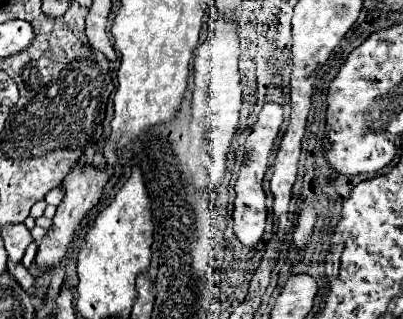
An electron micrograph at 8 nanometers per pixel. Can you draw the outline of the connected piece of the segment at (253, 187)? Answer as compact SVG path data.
M267 103L261 109L259 119L253 125L253 131L247 137L247 143L245 143L245 161L243 161L245 167L241 167L239 179L235 183L237 197L235 197L235 209L233 209L233 229L235 229L237 239L243 245L249 245L249 247L261 241L265 225L267 225L267 207L265 207L267 197L265 197L265 191L263 191L263 177L267 173L269 155L271 155L275 137L279 135L279 129L283 125L283 119L285 119L283 117L283 105L279 105L279 103Z

